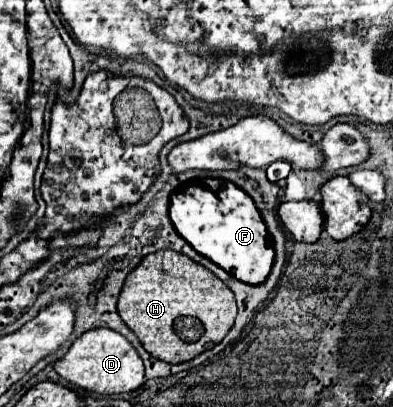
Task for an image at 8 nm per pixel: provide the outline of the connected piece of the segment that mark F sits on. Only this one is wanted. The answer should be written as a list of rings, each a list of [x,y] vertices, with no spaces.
[[[201,179],[197,183],[179,185],[169,197],[169,217],[171,217],[171,223],[177,229],[177,233],[185,241],[189,241],[189,245],[197,253],[211,259],[221,269],[225,269],[227,273],[237,277],[239,281],[259,285],[267,279],[271,265],[273,265],[273,257],[275,257],[273,245],[269,245],[267,227],[265,227],[265,223],[255,207],[253,199],[243,189],[239,189],[235,183],[223,181],[223,179]]]

